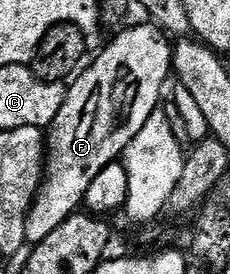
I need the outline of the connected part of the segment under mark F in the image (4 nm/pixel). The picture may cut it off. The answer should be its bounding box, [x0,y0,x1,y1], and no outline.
[25,23,173,245]

